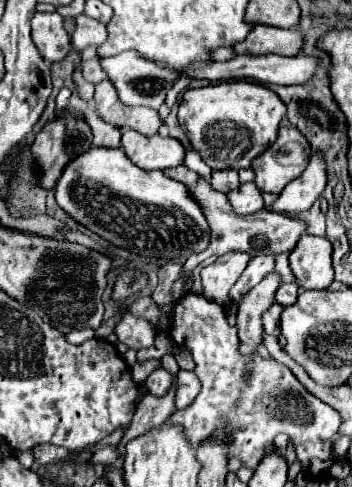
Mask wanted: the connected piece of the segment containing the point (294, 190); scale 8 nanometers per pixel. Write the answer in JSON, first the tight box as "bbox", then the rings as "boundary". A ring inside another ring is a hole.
{"bbox":[265,155,327,215],"boundary":[[[313,155],[311,161],[309,161],[309,165],[307,165],[307,169],[303,171],[303,175],[301,175],[299,179],[291,181],[291,183],[283,189],[283,193],[277,197],[277,201],[275,201],[271,207],[265,207],[265,209],[271,209],[271,211],[275,211],[275,213],[285,213],[285,215],[303,213],[303,211],[307,211],[307,209],[321,197],[321,193],[323,193],[323,189],[325,189],[325,183],[327,183],[325,163],[323,163],[323,159],[321,159],[319,155]]]}

